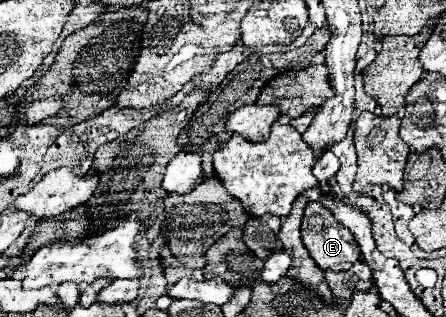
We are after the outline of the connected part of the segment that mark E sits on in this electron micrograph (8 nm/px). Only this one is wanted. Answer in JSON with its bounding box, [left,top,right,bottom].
[301,202,361,270]

